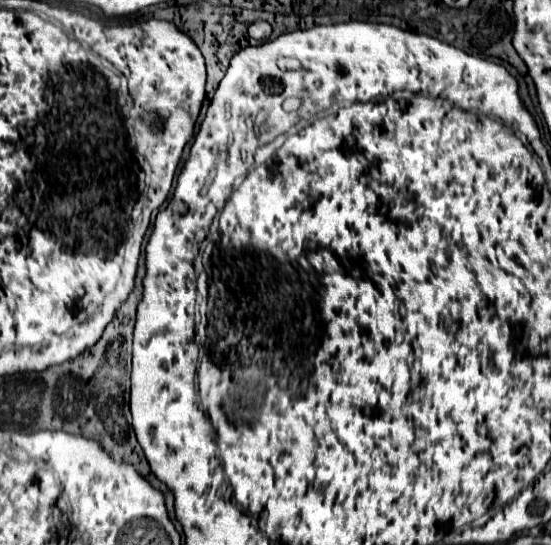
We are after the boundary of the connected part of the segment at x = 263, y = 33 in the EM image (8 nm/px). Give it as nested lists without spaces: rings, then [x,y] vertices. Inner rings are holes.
[[[257,20],[249,26],[249,36],[255,38],[255,40],[267,40],[271,36],[271,26],[269,22],[263,22],[263,20]]]

